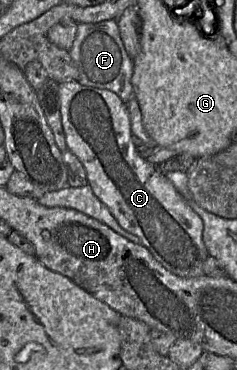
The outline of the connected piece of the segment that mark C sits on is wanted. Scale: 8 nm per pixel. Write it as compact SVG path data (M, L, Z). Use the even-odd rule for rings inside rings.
M76 80L59 83L58 93L67 148L82 162L94 194L107 206L120 226L140 238L141 244L167 270L181 277L204 275L203 263L209 253L202 240L203 221L158 166L138 154L132 142L126 103L109 90L87 87Z

